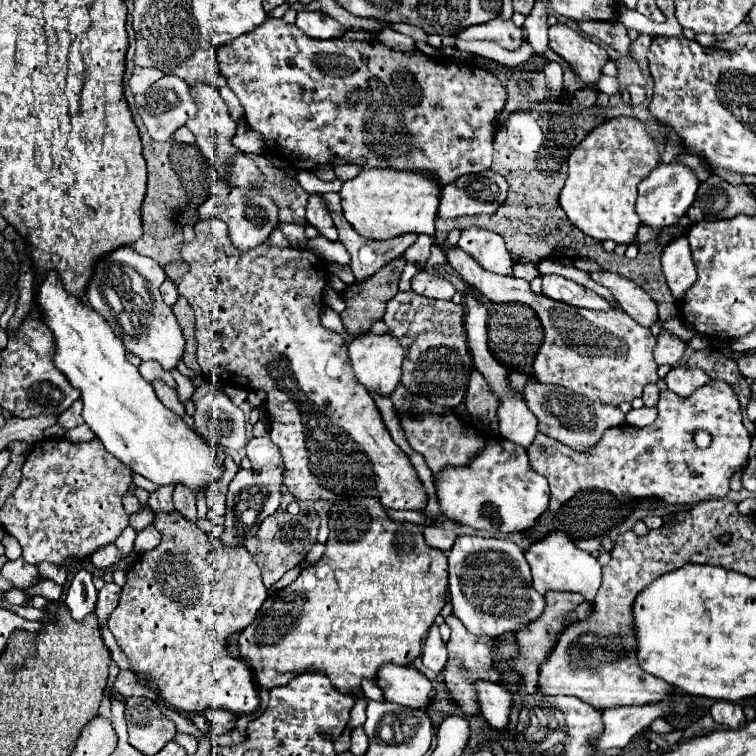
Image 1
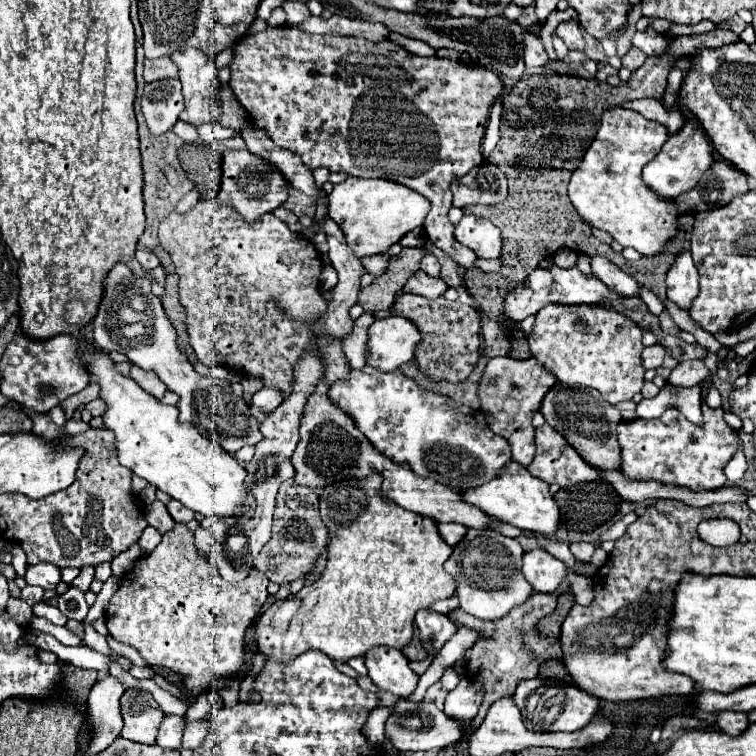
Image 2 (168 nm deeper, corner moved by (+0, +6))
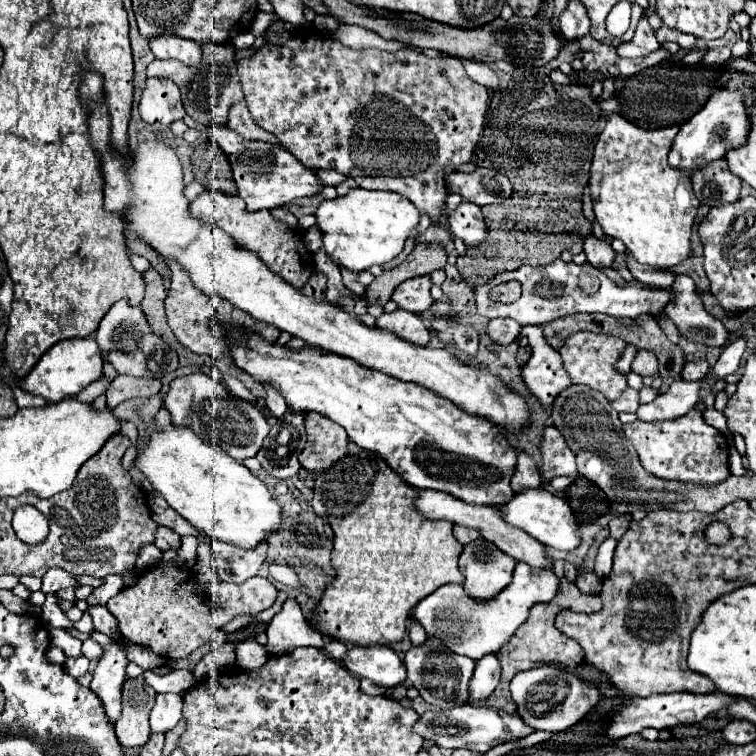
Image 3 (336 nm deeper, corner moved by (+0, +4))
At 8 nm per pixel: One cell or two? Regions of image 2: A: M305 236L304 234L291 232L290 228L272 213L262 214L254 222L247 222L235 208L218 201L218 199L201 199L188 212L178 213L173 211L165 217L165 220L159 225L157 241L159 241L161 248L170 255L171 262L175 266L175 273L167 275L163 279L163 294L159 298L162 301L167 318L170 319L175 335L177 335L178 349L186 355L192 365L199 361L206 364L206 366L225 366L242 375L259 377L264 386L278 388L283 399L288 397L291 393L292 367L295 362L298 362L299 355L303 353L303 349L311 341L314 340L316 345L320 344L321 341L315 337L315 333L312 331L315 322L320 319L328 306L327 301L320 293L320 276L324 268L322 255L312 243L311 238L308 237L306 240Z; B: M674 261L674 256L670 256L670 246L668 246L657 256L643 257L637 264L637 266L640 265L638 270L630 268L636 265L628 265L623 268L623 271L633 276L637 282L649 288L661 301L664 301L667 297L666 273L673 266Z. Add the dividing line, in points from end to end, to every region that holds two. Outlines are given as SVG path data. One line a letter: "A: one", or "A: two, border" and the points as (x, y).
A: two, border (175, 272), (178, 277), (178, 300), (185, 312), (186, 336), (199, 360)
B: one

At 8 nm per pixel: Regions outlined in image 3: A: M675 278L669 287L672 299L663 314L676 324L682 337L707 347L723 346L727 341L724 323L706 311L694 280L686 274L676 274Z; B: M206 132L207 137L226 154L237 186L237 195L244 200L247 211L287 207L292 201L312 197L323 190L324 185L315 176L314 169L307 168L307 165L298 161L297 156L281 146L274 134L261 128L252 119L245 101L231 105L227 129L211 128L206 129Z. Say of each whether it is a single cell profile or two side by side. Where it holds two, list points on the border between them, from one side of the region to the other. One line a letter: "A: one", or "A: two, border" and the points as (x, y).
A: one
B: two, border (227, 128), (229, 127), (245, 139), (266, 140), (269, 143), (280, 145)

